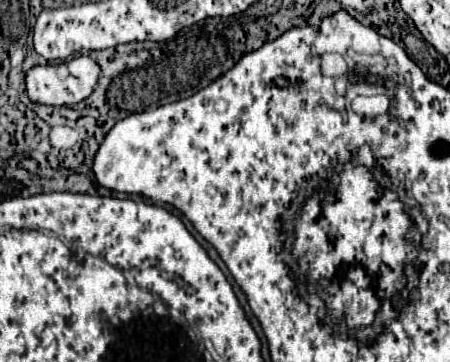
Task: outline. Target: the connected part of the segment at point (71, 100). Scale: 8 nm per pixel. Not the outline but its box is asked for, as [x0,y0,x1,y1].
[26,56,100,106]

